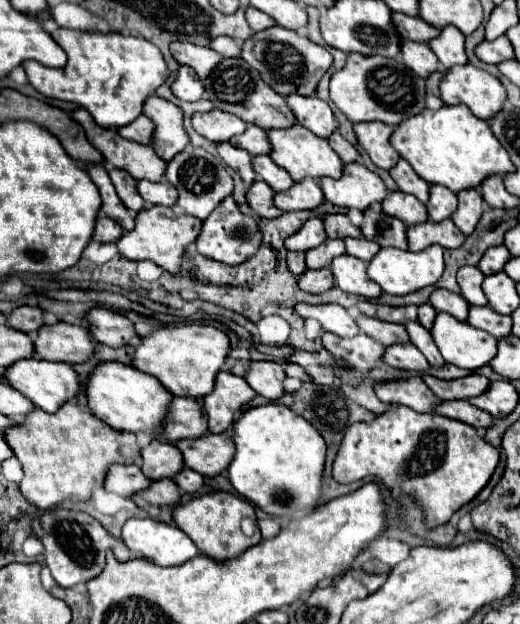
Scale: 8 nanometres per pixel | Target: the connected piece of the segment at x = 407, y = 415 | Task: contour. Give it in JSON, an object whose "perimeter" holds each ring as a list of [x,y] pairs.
{"perimeter":[[[398,405],[390,411],[378,415],[376,419],[364,423],[352,423],[346,429],[346,435],[340,443],[336,461],[334,461],[334,479],[338,483],[352,483],[364,477],[376,477],[390,489],[402,489],[418,499],[418,503],[426,509],[426,521],[430,527],[446,523],[456,509],[466,505],[470,499],[478,495],[478,491],[488,483],[490,475],[498,465],[498,449],[488,445],[482,437],[478,437],[476,429],[468,423],[442,417],[436,413],[418,413],[410,407]]]}

